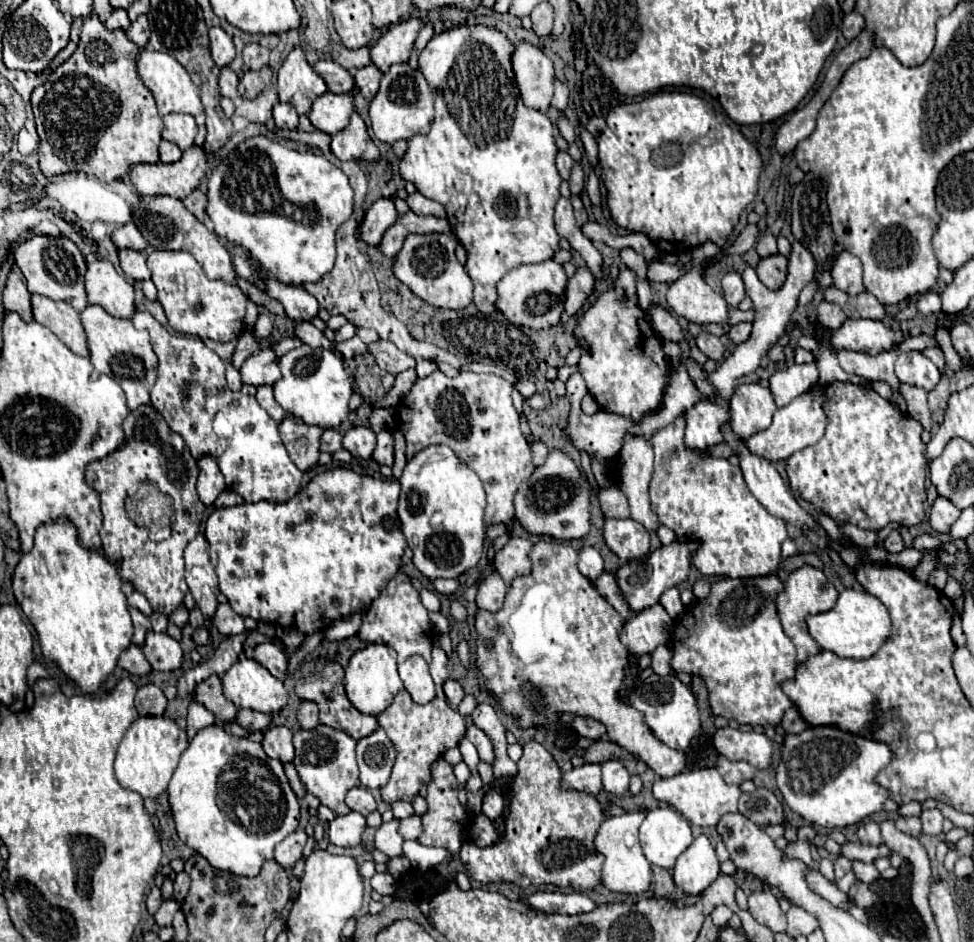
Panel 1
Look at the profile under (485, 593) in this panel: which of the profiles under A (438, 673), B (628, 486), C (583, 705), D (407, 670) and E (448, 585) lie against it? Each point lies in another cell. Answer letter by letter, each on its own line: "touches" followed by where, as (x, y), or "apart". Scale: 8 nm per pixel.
A: apart
B: apart
C: touches (501, 604)
D: apart
E: apart

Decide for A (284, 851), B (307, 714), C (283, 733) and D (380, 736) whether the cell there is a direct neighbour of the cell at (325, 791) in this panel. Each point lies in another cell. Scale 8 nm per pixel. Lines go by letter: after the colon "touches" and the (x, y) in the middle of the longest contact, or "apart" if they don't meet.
A: apart
B: touches (310, 730)
C: touches (293, 747)
D: touches (357, 763)

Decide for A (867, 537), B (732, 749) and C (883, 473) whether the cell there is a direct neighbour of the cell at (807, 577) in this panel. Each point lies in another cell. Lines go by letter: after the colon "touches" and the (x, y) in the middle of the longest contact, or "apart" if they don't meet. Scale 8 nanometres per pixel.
A: apart
B: apart
C: apart

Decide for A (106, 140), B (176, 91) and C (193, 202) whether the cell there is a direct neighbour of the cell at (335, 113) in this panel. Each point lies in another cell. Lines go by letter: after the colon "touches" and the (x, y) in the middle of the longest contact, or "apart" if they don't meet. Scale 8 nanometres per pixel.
A: apart
B: apart
C: apart

